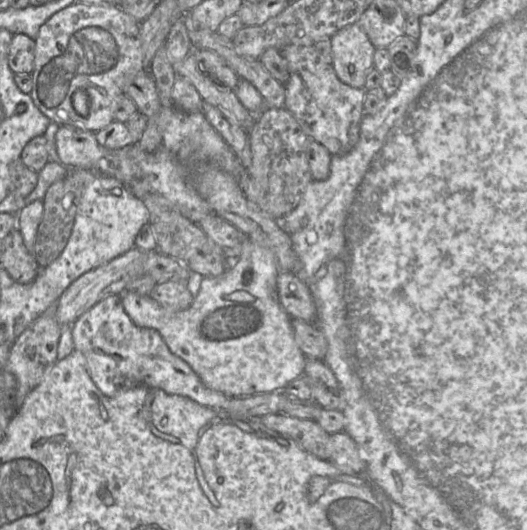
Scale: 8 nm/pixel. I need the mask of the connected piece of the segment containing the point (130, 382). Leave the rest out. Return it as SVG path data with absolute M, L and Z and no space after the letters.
M121 296L105 297L71 327L74 349L85 357L92 381L105 396L114 397L124 391L147 386L189 398L201 406L227 410L230 398L207 387L184 360L170 351L156 330L135 325L123 308Z

